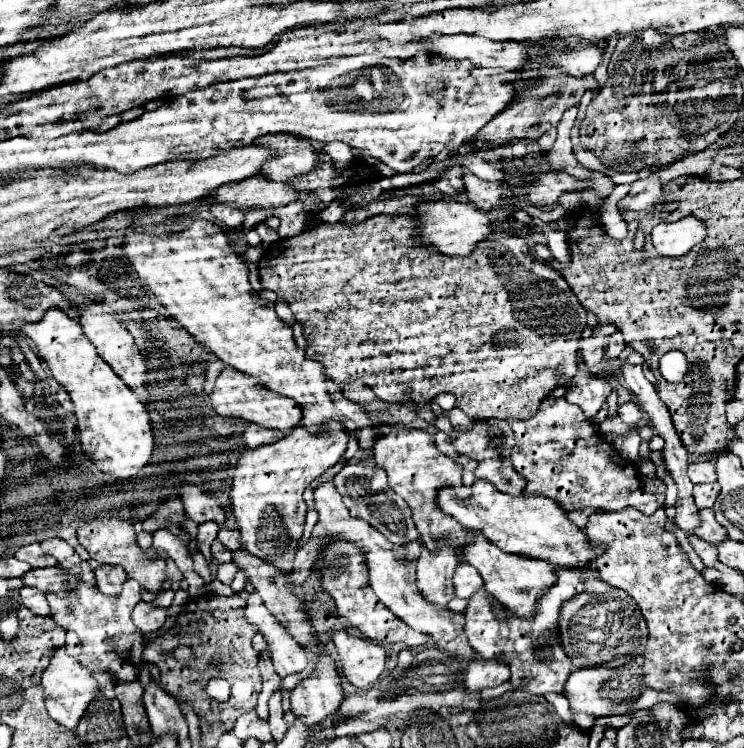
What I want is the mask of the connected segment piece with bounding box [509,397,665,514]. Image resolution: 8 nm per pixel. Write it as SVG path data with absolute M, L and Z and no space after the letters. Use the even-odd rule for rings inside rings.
M545 398L539 410L527 420L509 420L515 436L517 446L511 454L513 468L521 478L525 478L525 494L541 494L545 498L553 498L565 510L579 510L579 508L601 508L601 510L621 510L625 506L633 506L643 514L653 514L657 508L663 506L665 494L643 494L641 482L637 478L637 466L621 458L621 454L599 434L599 430L585 422L585 414L581 414L579 406L573 406L565 398Z

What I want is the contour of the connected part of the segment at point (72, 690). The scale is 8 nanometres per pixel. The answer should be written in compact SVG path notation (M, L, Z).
M65 646L53 650L51 662L43 670L41 684L43 684L43 690L45 690L45 704L47 704L49 716L69 730L73 730L77 726L77 722L85 714L87 704L97 696L97 690L99 690L91 672L85 666L81 666L73 656L69 656Z

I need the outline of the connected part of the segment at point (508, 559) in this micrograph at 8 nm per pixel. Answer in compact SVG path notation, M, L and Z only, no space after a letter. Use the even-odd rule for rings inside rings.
M477 534L477 538L473 538L473 542L465 546L465 550L461 550L461 560L465 560L467 564L479 570L489 594L493 594L503 606L507 606L509 610L513 610L523 618L529 618L533 614L535 600L543 594L545 588L549 588L555 582L553 564L545 560L507 554L499 546L493 546L493 542L489 542L483 534Z

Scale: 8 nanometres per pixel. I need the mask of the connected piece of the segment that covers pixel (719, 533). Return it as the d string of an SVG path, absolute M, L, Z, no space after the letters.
M711 508L699 510L699 518L701 518L701 524L697 526L695 534L697 534L701 540L705 540L705 542L709 542L709 544L717 544L717 542L725 540L725 528L717 522Z

